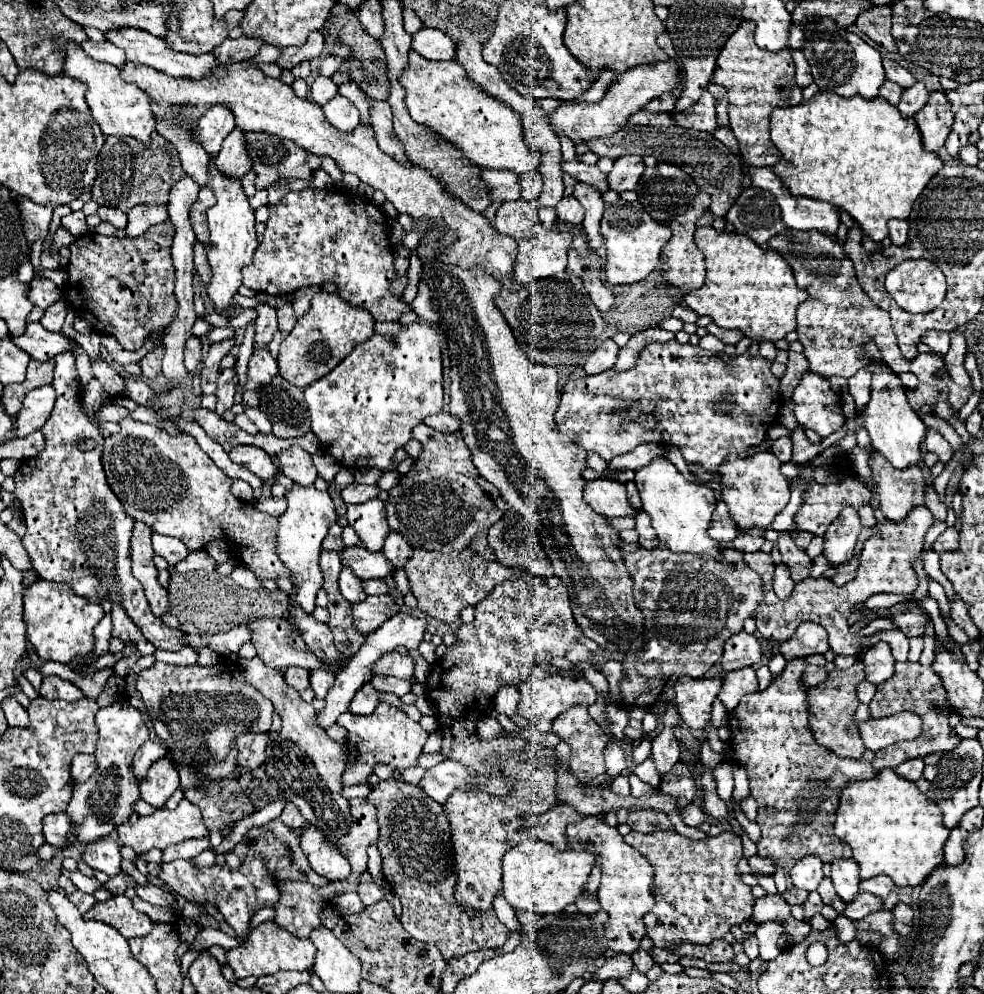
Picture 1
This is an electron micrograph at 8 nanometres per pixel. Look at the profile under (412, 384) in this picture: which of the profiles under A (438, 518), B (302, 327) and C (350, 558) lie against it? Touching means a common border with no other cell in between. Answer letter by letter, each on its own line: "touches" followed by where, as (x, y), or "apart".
A: touches (413, 428)
B: touches (339, 362)
C: apart

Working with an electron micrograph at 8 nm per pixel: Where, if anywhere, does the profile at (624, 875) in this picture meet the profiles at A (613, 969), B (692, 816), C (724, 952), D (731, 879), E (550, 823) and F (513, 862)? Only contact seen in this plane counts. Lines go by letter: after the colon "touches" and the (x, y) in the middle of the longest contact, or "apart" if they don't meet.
A: touches (622, 952)
B: apart
C: apart
D: touches (651, 882)
E: touches (565, 830)
F: touches (593, 855)

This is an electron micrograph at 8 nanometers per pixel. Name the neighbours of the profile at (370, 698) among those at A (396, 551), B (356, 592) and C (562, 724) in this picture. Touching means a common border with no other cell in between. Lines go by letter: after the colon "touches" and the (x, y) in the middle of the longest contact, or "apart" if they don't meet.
A: apart
B: apart
C: apart

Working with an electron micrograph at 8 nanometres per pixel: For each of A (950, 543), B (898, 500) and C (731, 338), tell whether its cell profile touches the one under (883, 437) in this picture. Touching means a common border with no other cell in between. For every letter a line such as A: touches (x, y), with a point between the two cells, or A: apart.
A: apart
B: touches (890, 462)
C: apart

